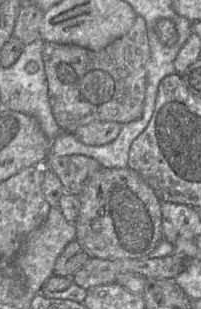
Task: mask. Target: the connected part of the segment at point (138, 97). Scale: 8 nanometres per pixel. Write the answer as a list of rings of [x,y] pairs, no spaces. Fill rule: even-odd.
[[[136,16],[127,34],[100,51],[45,41],[42,58],[51,110],[62,130],[73,133],[78,127],[96,121],[125,124],[142,116],[150,45],[146,22],[141,16]]]

